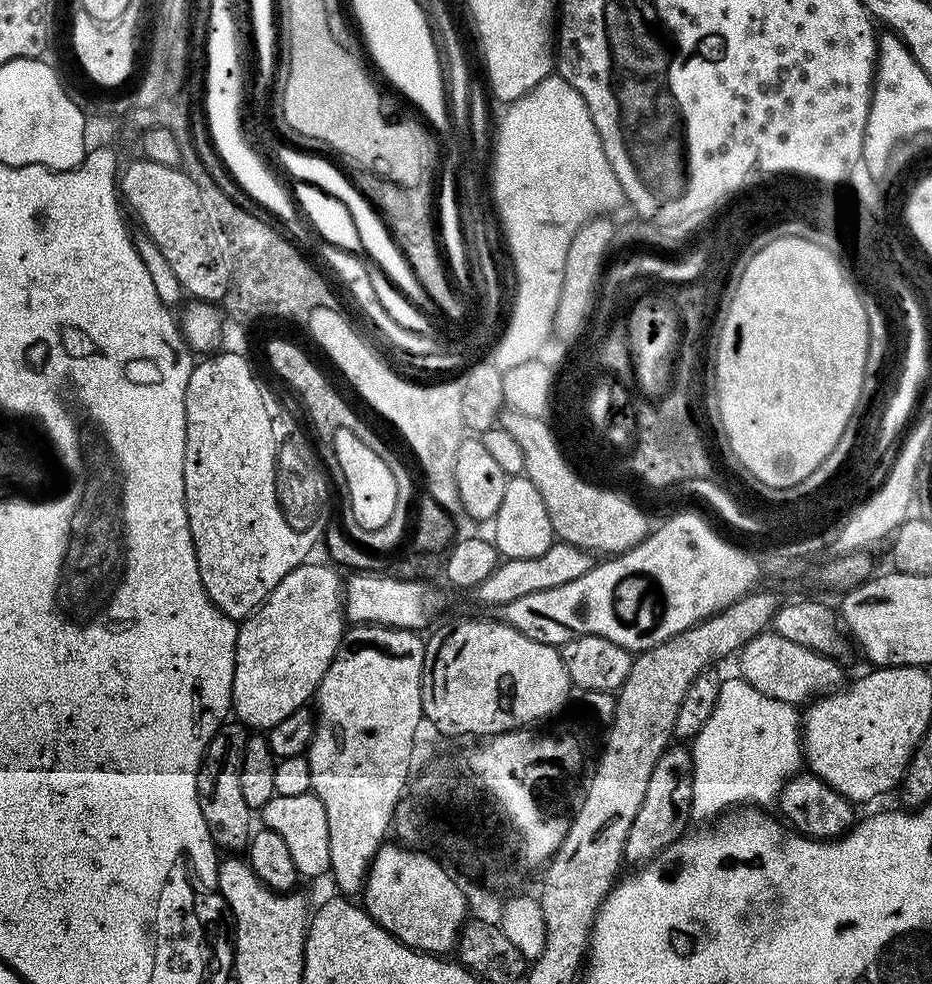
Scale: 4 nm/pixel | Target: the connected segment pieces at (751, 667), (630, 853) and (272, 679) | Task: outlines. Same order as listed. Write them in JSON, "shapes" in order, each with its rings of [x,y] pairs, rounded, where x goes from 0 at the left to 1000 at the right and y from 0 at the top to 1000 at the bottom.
{"shapes":[[[[827,640],[800,652],[800,657],[792,664],[792,670],[793,690],[809,697],[809,701],[851,717],[866,716],[872,709],[894,702],[907,690],[905,681],[897,676],[900,674],[894,668],[878,665],[865,657],[856,657],[856,652],[848,652]]],[[[721,756],[706,770],[697,787],[696,798],[693,799],[689,819],[680,829],[680,836],[673,848],[670,861],[671,875],[678,880],[696,876],[710,863],[717,862],[725,854],[735,849],[742,831],[744,789],[742,766],[732,756]]],[[[355,572],[321,573],[284,608],[282,614],[268,626],[263,626],[253,639],[251,661],[251,693],[249,718],[252,731],[270,742],[286,742],[298,738],[303,730],[327,718],[338,708],[350,681],[361,670],[361,662],[369,653],[371,623],[369,620],[370,590]]]]}

